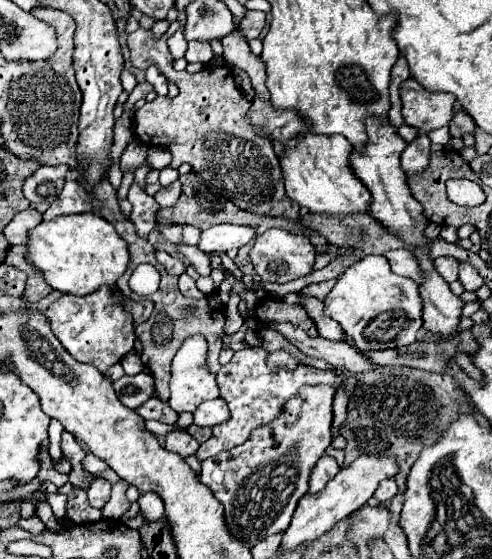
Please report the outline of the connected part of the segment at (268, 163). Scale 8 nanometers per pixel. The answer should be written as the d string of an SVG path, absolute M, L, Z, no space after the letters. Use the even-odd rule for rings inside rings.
M171 22L169 32L161 38L161 40L153 40L149 30L135 30L133 34L129 34L127 38L127 46L131 50L131 64L137 66L141 64L141 68L149 68L149 66L157 66L159 72L167 78L173 80L179 86L179 96L177 98L165 98L165 96L157 96L153 102L147 102L143 108L139 108L135 112L135 124L137 124L137 138L147 144L147 146L163 146L169 148L169 152L173 154L171 160L171 168L179 168L181 162L189 162L193 172L199 174L203 180L207 180L209 184L217 186L223 196L227 196L227 200L231 200L233 204L237 204L243 210L255 212L255 214L269 214L269 216L285 216L285 218L299 218L299 206L295 206L295 202L291 202L285 196L285 188L283 188L283 178L281 178L281 168L279 168L279 160L273 152L273 146L269 140L259 138L253 132L251 122L247 120L247 112L251 108L251 102L245 100L245 96L237 90L235 82L233 82L233 74L227 66L213 66L213 68L205 68L199 74L189 74L189 72L175 72L171 66L171 54L169 48L165 44L165 40L179 28L179 22Z

